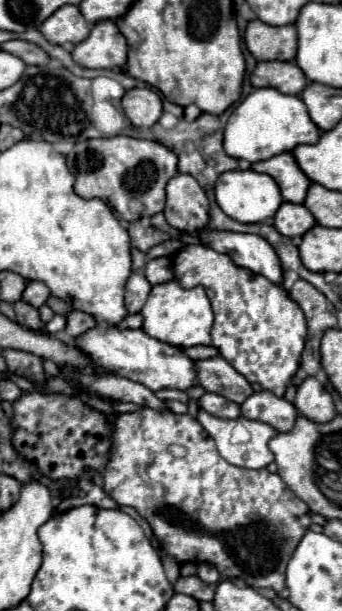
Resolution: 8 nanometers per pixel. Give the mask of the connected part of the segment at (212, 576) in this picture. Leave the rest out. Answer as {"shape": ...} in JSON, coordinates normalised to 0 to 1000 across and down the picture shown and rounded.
{"shape":[[[582,921],[576,925],[576,944],[594,948],[599,954],[635,954],[646,948],[635,931],[623,925],[611,925],[611,921]]]}

